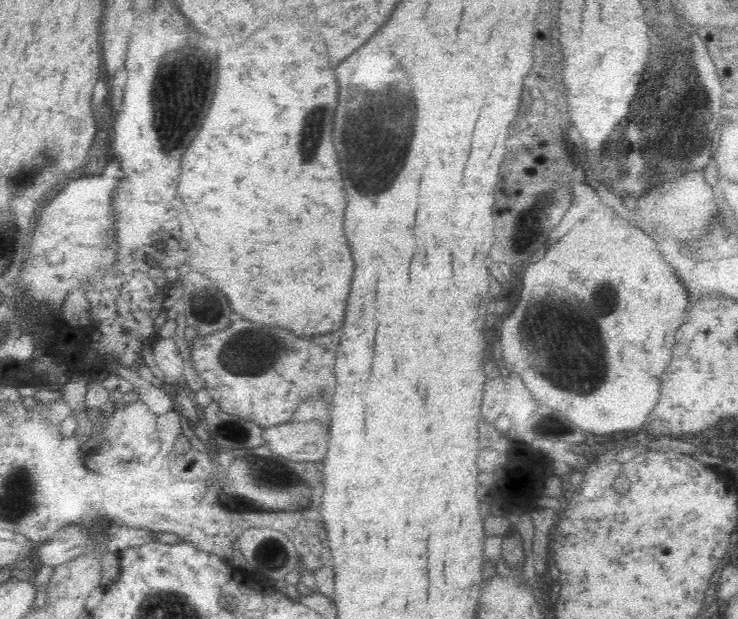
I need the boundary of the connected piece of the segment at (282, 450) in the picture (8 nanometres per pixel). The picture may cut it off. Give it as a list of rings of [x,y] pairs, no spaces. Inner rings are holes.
[[[290,422],[264,428],[266,447],[294,462],[322,461],[328,450],[330,422]]]

